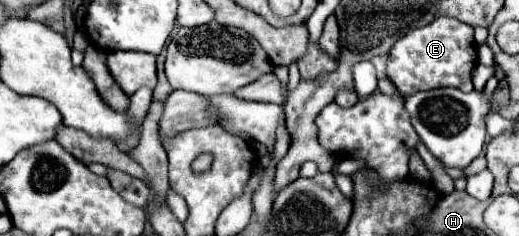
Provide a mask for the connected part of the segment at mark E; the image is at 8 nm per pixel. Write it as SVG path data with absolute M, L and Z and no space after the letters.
M437 17L437 21L421 29L409 31L391 45L387 77L393 81L393 85L403 97L437 87L455 87L469 93L473 91L471 71L475 63L477 63L477 43L473 39L473 27L453 17Z

